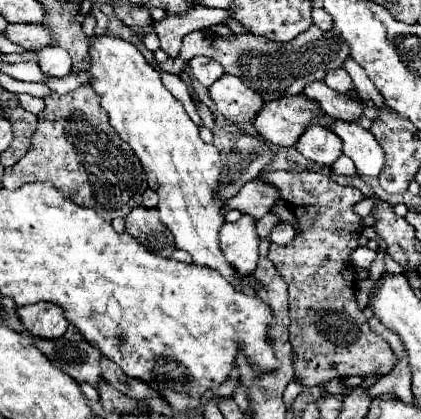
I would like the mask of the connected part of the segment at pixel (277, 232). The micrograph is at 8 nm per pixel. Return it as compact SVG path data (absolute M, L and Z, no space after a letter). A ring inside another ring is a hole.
M277 223L271 229L271 241L279 243L279 245L287 245L287 241L291 241L293 235L295 235L295 229L289 223Z

